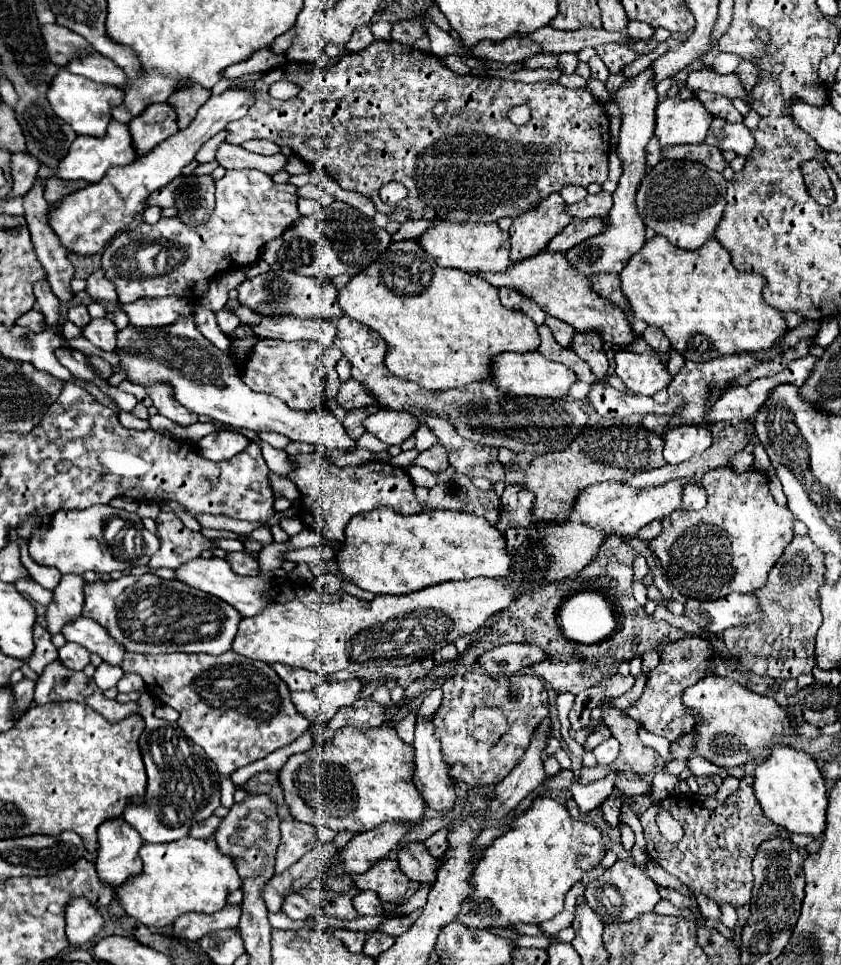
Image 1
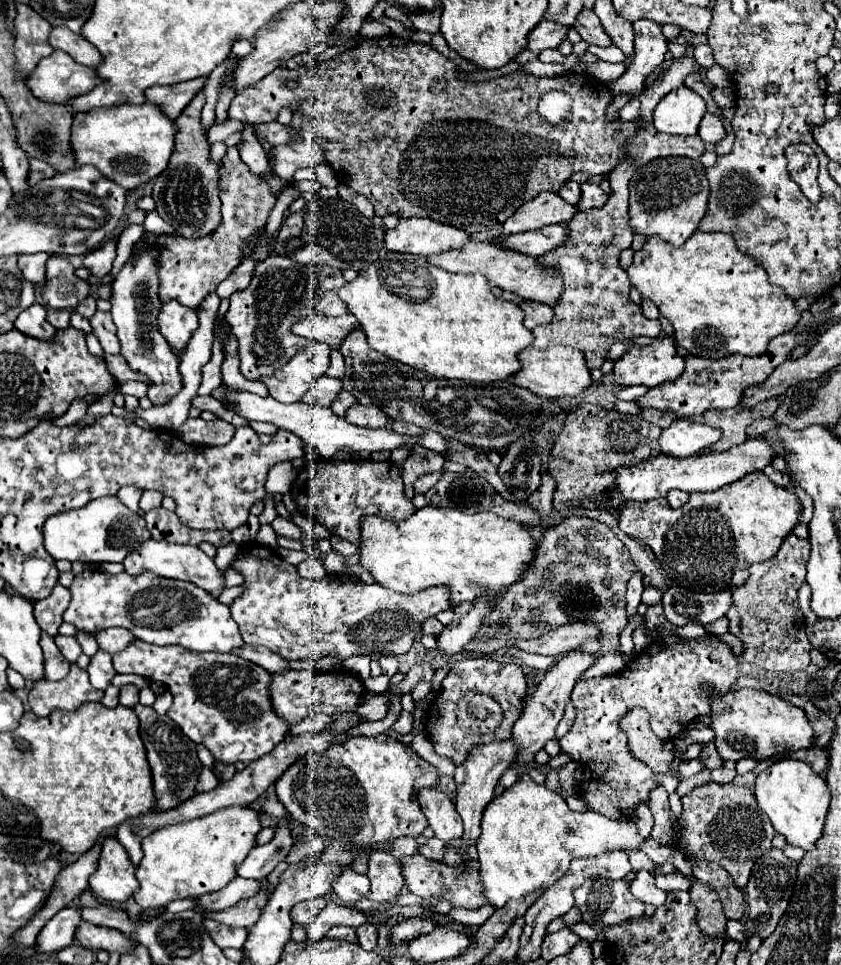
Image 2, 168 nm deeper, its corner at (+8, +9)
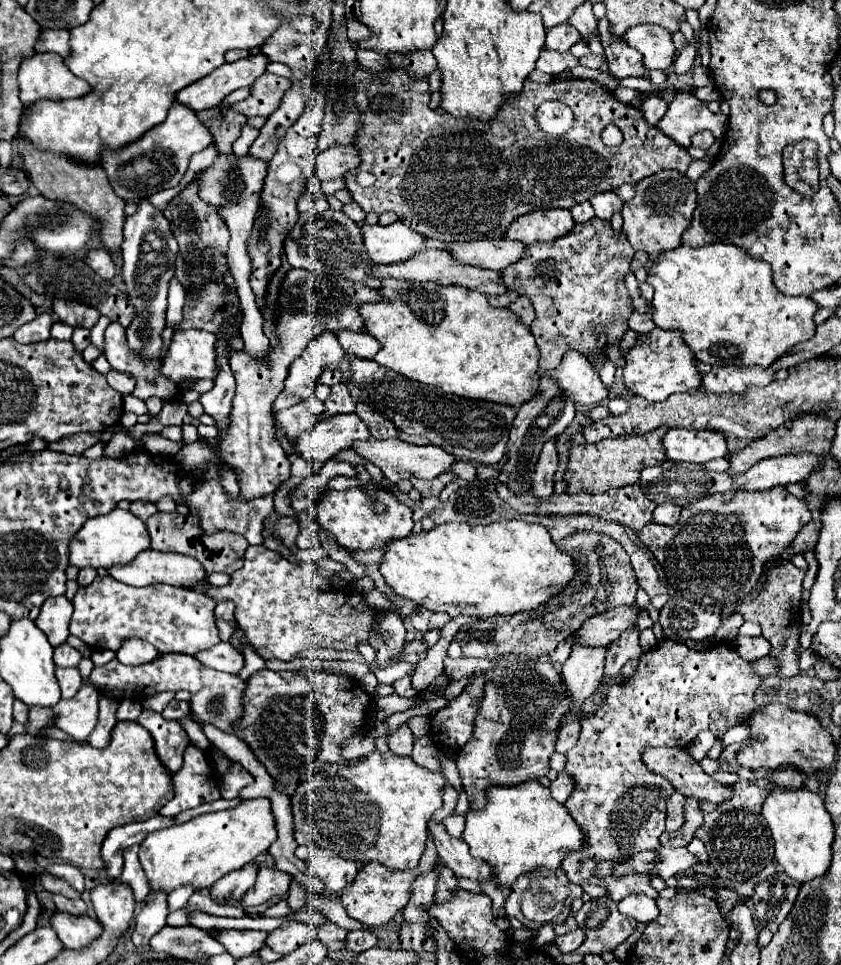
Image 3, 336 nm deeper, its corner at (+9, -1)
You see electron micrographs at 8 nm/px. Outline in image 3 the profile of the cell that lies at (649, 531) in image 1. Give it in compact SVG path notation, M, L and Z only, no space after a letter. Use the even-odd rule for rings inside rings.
M660 427L660 429L656 429L652 433L644 433L644 435L620 435L614 439L602 439L598 443L572 445L570 455L568 455L568 469L564 473L566 493L596 495L596 493L606 493L608 489L614 489L614 487L638 483L640 471L644 467L660 465L662 461L666 461L664 447L662 447L664 433L666 433L666 429Z

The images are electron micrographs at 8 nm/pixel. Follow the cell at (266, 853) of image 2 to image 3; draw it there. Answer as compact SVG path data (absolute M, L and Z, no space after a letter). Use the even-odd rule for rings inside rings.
M248 863L242 869L236 869L228 875L224 875L224 879L220 879L220 883L216 883L216 887L212 887L212 895L232 895L232 899L240 899L240 895L244 895L254 883L256 883L256 875L258 875L260 865L258 863Z

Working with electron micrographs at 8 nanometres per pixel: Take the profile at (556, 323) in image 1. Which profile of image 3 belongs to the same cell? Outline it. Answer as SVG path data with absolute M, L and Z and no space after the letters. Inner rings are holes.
M518 297L508 309L514 311L526 327L530 327L532 321L534 321L534 317L536 317L536 315L534 315L534 307L532 307L532 303L530 303L528 297Z

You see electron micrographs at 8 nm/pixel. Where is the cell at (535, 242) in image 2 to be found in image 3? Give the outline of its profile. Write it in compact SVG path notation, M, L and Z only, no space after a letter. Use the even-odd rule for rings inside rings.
M486 239L476 243L452 243L450 251L462 259L462 263L472 263L478 267L488 267L494 271L502 271L512 263L520 261L526 255L528 245L520 241L502 239Z

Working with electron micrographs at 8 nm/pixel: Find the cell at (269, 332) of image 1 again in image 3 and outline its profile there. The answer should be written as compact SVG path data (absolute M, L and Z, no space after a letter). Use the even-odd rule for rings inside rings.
M342 329L342 331L336 331L336 339L344 347L346 355L354 355L362 359L372 359L376 351L380 349L380 343L372 339L372 335L368 333L356 333L356 331Z

